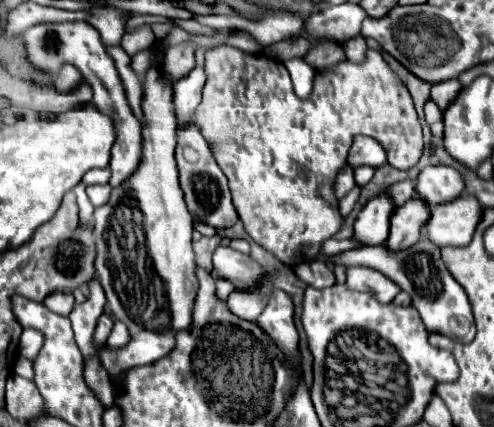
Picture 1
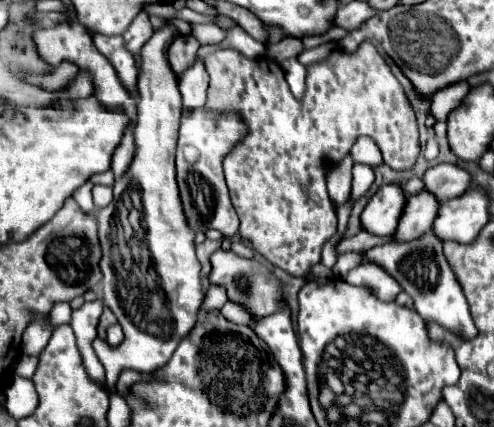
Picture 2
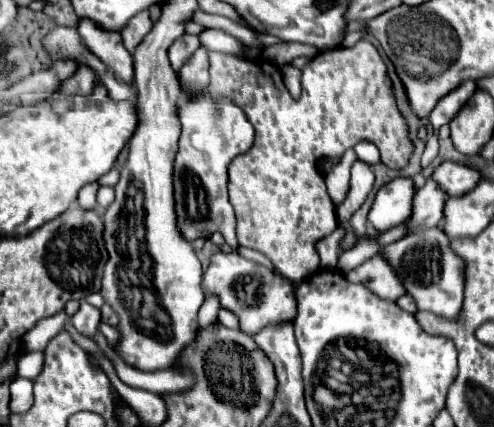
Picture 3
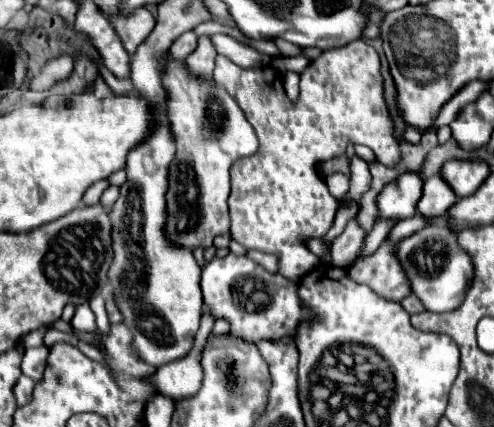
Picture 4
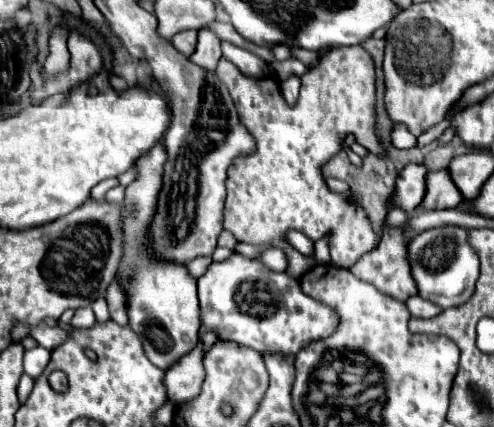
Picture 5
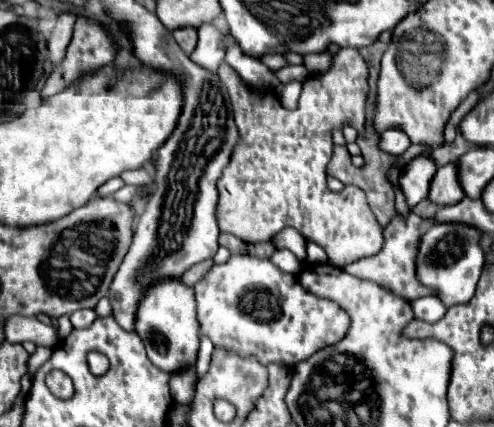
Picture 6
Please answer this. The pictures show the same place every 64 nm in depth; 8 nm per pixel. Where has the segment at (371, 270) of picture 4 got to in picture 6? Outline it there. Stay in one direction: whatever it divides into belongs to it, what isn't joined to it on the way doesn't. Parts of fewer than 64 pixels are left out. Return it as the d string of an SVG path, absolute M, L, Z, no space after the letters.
M410 212L408 218L394 216L390 220L390 224L384 228L384 250L380 250L376 256L368 256L358 262L352 262L344 270L356 278L372 280L372 282L388 288L396 296L402 296L404 300L416 300L416 298L428 296L430 292L416 278L416 264L414 264L420 236L422 236L422 218L420 216L416 216L414 212Z

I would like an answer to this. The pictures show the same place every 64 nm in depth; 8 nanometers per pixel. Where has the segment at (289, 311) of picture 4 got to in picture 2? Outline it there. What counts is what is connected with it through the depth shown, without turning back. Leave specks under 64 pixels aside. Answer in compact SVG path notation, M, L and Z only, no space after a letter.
M222 248L212 254L210 262L212 262L212 272L208 276L210 282L226 286L228 298L234 300L234 302L244 304L254 314L254 318L268 316L268 314L276 312L276 308L280 308L280 304L282 304L280 300L284 298L282 290L280 290L280 282L260 262L242 258L242 256L234 254L232 250L222 250Z

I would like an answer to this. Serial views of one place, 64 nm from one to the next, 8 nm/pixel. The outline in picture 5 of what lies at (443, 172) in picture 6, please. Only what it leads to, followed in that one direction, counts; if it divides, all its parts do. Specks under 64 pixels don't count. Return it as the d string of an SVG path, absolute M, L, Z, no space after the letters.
M448 170L432 172L426 180L426 196L422 200L424 210L448 210L458 208L462 204L464 196L456 190L452 184L452 178Z

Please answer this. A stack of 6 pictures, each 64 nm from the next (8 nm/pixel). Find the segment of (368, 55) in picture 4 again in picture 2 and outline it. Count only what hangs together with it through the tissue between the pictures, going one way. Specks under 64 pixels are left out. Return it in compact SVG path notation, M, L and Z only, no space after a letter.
M362 42L354 54L335 49L325 61L309 66L302 100L292 96L280 64L268 58L250 60L228 48L208 54L204 64L210 74L208 100L204 108L212 112L238 112L248 124L248 136L244 136L240 144L234 144L232 152L228 152L222 162L230 198L240 218L240 234L248 238L254 250L266 256L268 262L302 278L310 266L320 262L324 244L336 234L336 206L328 196L326 176L348 156L354 140L358 136L370 136L382 150L384 164L394 170L408 170L416 164L420 138L412 104L390 66L370 42Z

